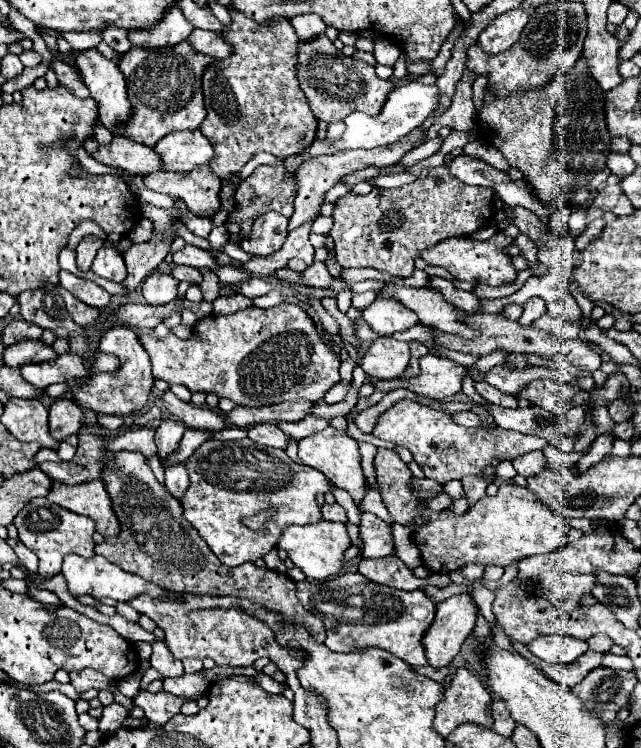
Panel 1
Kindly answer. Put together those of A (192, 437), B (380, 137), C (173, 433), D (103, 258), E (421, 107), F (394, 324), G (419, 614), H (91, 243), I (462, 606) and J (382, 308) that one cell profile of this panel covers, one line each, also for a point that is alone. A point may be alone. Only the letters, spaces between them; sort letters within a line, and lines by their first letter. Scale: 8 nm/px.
A
B E
C
D
F J
G
H
I

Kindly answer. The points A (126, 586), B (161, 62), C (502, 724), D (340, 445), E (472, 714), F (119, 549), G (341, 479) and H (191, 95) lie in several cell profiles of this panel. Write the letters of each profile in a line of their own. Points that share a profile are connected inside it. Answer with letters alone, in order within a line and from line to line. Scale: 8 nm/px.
A
B H
C
D G
E
F

